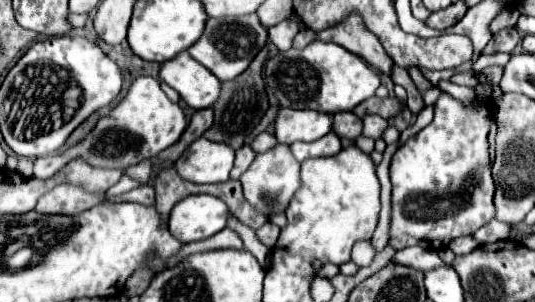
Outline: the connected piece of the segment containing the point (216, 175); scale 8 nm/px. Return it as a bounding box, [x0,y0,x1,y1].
[175,139,235,183]

